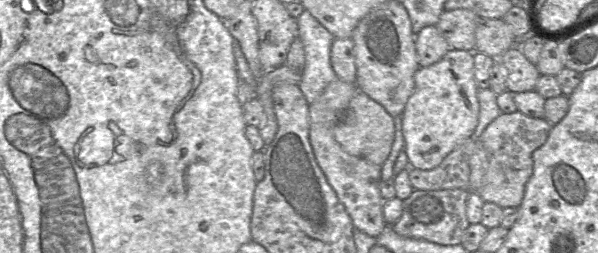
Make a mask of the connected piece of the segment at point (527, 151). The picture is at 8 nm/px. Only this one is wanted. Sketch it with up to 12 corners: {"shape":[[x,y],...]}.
{"shape":[[501,113],[480,136],[484,202],[518,208],[552,125]]}

